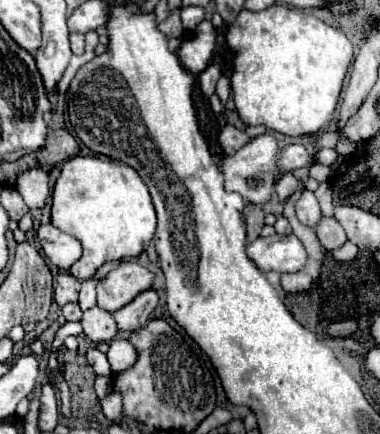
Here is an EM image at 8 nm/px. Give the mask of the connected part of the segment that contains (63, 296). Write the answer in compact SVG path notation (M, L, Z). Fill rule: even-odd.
M70 272L58 274L56 286L54 286L54 300L64 306L66 302L78 302L78 290L80 290L80 280L74 278Z

